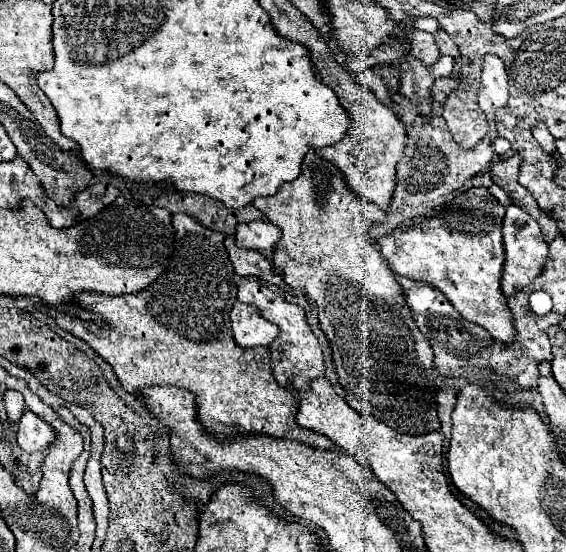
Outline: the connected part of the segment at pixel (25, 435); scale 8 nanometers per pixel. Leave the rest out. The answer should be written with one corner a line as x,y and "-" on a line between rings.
24,410
24,416
18,422
18,436
16,436
20,448
28,454
46,450
56,440
56,430
48,426
38,414
32,414
30,410

